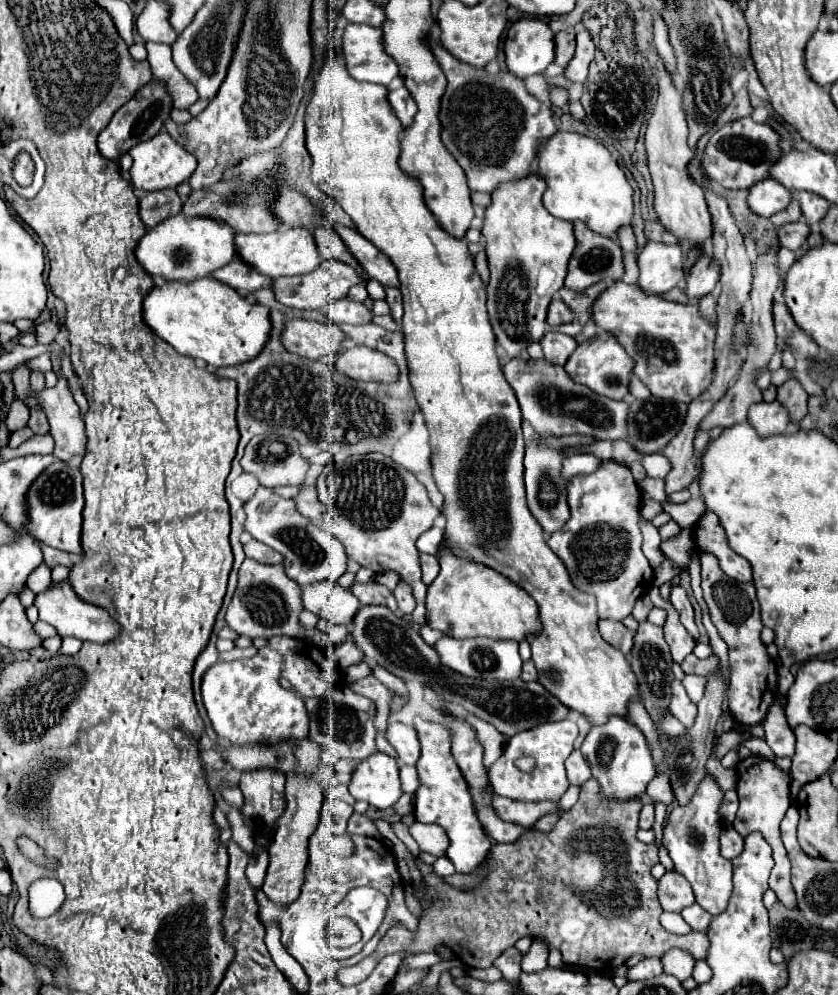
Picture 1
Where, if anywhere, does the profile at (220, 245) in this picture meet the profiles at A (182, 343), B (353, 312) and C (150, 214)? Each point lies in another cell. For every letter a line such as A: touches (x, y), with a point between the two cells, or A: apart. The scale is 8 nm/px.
A: touches (187, 280)
B: apart
C: touches (163, 220)

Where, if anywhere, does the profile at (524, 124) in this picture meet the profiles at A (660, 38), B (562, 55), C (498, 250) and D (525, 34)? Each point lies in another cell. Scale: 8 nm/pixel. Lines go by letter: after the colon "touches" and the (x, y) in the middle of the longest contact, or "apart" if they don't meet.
A: apart
B: apart
C: touches (512, 181)
D: touches (514, 75)

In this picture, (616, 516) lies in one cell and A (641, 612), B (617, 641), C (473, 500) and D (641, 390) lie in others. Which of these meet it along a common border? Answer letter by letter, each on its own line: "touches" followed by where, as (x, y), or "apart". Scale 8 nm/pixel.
A: touches (636, 601)
B: touches (611, 619)
C: touches (571, 580)
D: apart

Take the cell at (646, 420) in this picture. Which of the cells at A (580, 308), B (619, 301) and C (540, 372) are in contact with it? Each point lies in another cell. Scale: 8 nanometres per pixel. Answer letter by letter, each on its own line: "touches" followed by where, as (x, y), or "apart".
A: apart
B: touches (670, 399)
C: touches (626, 420)

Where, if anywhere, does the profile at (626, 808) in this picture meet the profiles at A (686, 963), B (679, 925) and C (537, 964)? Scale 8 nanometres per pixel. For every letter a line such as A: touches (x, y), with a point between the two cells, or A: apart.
A: touches (680, 948)
B: touches (668, 930)
C: touches (543, 941)

